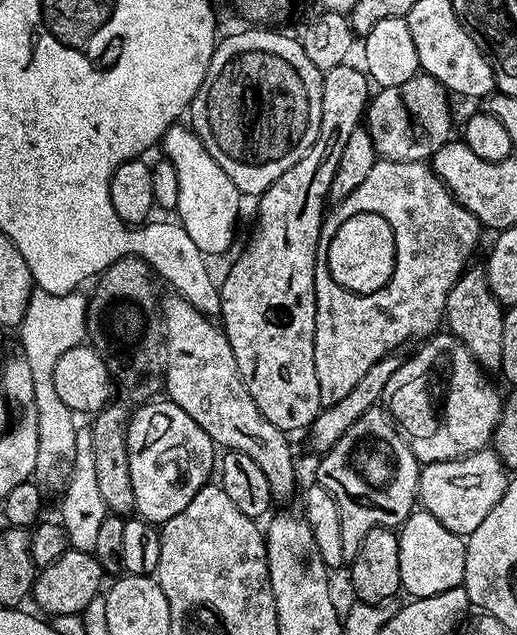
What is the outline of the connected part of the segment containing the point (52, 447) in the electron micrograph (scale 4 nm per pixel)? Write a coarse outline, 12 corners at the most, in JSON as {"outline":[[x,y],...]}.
{"outline":[[33,291],[18,325],[38,414],[35,483],[74,470],[77,417],[54,391],[54,365],[85,343],[76,292]]}

